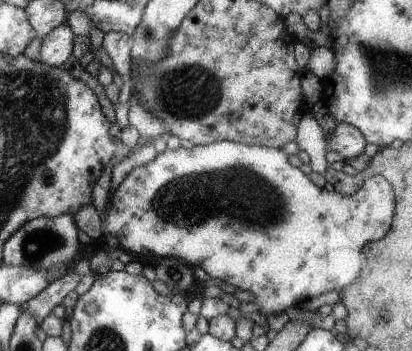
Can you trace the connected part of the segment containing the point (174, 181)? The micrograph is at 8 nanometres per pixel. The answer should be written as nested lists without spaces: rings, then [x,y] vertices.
[[[218,140],[206,145],[196,145],[192,149],[181,147],[171,150],[166,148],[150,163],[132,169],[124,177],[119,188],[110,191],[112,197],[108,197],[106,213],[104,213],[106,219],[104,219],[104,225],[102,225],[103,231],[114,245],[122,246],[125,251],[136,253],[136,255],[138,253],[140,255],[156,255],[156,257],[174,255],[174,257],[187,262],[198,273],[206,271],[214,279],[220,279],[224,283],[230,283],[232,287],[238,287],[242,291],[252,293],[254,295],[253,302],[260,307],[260,312],[266,316],[268,314],[280,315],[290,307],[300,306],[304,301],[320,297],[320,295],[330,293],[330,291],[339,292],[344,287],[354,284],[354,281],[358,279],[363,271],[362,259],[366,257],[362,257],[364,254],[362,249],[366,249],[368,244],[382,239],[388,233],[395,213],[396,197],[394,197],[394,190],[392,185],[381,175],[375,175],[355,194],[350,196],[344,196],[336,191],[328,193],[328,191],[316,187],[312,181],[308,181],[304,171],[292,167],[288,163],[288,157],[290,155],[286,155],[282,148],[246,145],[246,143],[236,143],[236,141],[230,140]]]

